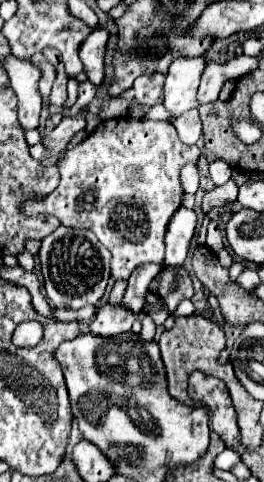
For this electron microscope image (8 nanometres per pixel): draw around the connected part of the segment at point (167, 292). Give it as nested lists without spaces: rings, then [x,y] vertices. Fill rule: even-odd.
[[[166,266],[164,272],[158,274],[158,290],[156,294],[166,302],[170,308],[170,314],[174,314],[176,306],[184,298],[192,298],[192,280],[184,266]]]

